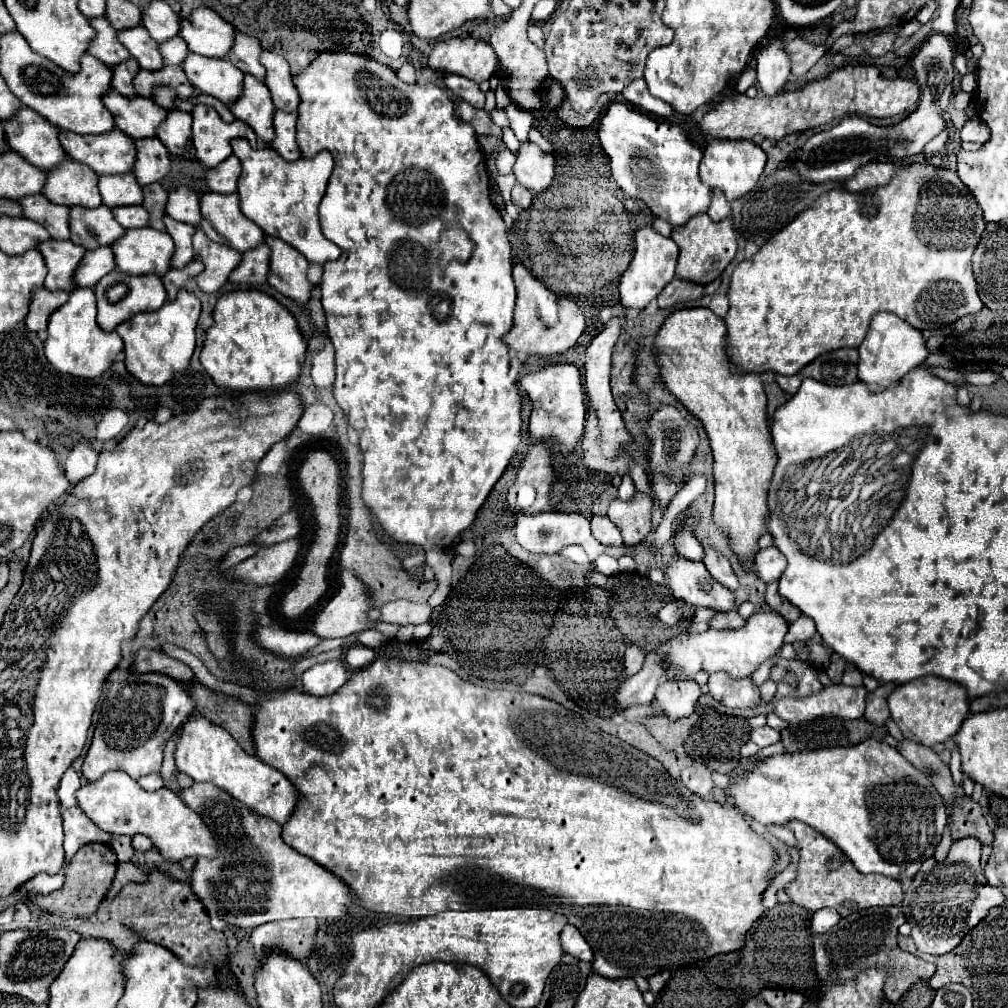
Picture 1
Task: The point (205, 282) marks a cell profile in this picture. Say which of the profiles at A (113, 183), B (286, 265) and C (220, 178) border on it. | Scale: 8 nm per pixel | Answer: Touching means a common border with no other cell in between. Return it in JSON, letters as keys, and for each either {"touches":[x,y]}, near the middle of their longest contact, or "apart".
{"A":"apart","B":"apart","C":"apart"}

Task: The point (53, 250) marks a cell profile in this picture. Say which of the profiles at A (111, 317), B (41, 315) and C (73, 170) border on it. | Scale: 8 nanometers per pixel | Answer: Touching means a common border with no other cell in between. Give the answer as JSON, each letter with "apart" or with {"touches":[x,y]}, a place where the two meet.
{"A":"apart","B":{"touches":[55,290]},"C":"apart"}

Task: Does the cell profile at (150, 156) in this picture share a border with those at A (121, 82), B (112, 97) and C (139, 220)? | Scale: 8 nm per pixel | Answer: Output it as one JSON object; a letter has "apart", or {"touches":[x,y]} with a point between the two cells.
{"A":"apart","B":{"touches":[144,137]},"C":"apart"}

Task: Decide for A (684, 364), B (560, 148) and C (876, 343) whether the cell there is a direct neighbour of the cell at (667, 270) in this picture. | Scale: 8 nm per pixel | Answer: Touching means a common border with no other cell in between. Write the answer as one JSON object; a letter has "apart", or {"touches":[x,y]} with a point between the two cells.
{"A":"apart","B":{"touches":[629,261]},"C":"apart"}

